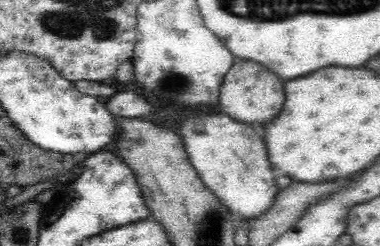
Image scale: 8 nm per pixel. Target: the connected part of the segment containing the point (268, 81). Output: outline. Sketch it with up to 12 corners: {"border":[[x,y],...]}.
{"border":[[234,57],[219,108],[263,124],[285,102],[283,82],[264,64]]}

